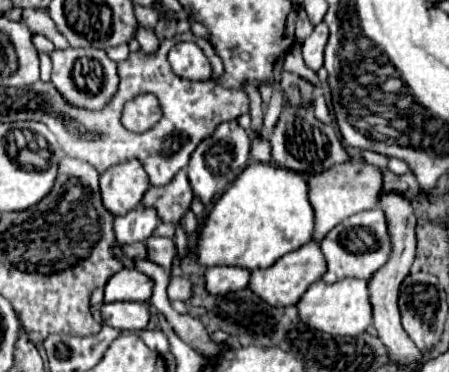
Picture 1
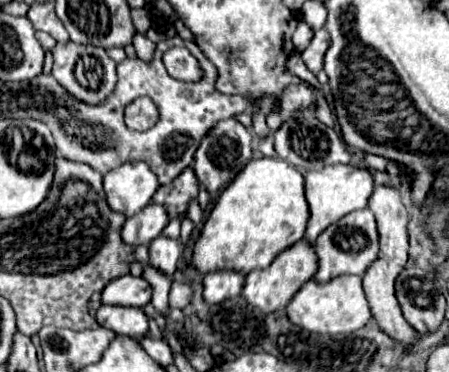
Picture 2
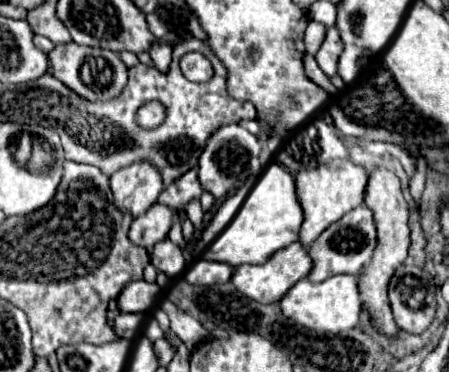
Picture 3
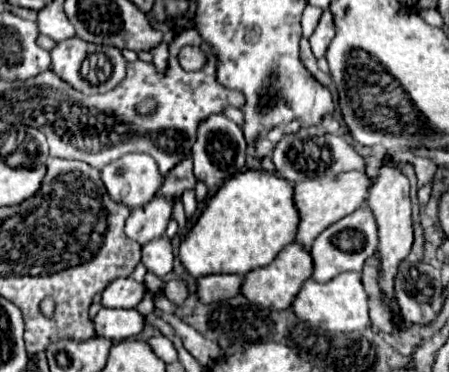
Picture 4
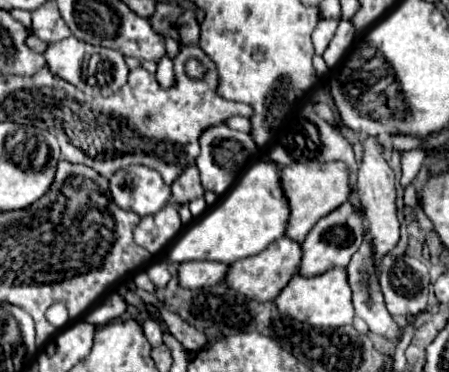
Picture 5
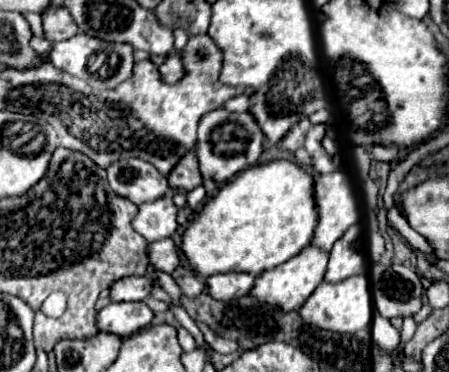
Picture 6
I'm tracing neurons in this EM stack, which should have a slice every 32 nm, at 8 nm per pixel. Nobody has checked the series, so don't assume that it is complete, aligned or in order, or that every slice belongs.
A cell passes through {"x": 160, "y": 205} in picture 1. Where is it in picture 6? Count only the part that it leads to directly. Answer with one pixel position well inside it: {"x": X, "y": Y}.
{"x": 185, "y": 178}

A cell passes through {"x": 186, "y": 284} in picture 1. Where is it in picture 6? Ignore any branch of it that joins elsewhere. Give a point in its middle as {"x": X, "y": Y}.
{"x": 191, "y": 286}

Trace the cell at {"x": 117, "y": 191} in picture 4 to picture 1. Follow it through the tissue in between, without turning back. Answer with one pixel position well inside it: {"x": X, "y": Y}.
{"x": 122, "y": 186}

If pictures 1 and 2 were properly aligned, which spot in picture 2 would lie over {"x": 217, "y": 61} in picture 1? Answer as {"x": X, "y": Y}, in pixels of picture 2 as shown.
{"x": 212, "y": 66}

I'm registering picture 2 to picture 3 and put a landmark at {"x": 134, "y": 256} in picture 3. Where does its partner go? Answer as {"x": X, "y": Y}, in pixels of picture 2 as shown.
{"x": 126, "y": 253}

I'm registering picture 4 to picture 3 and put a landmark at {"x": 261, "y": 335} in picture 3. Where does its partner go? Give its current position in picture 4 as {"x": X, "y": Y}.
{"x": 279, "y": 341}

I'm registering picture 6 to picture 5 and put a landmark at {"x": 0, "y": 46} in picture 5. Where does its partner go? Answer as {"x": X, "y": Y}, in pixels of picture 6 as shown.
{"x": 6, "y": 48}

